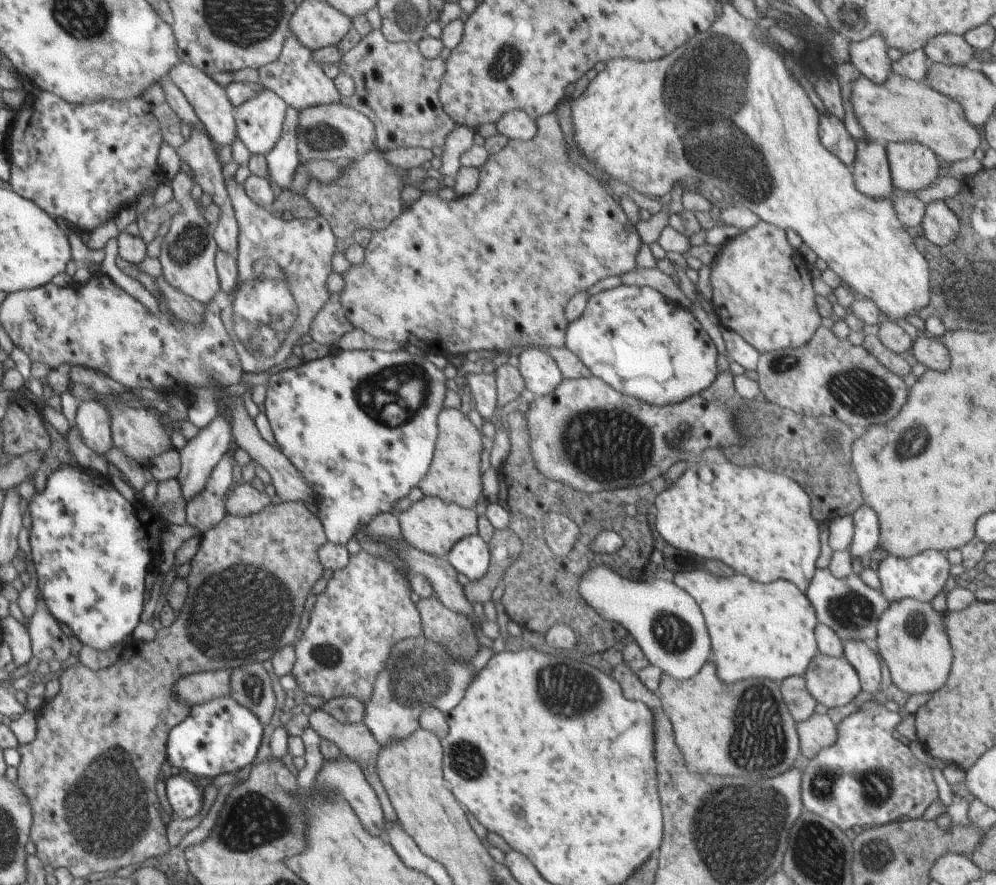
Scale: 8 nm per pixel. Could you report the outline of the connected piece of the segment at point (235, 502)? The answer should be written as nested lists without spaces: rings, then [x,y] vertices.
[[[249,483],[238,484],[225,502],[228,514],[240,518],[250,517],[264,510],[271,502],[271,491],[260,492]]]

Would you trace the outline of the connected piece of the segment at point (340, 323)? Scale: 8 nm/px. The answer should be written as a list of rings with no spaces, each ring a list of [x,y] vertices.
[[[332,294],[314,317],[309,333],[318,344],[332,344],[332,336],[336,332],[342,332],[343,335],[352,329],[354,326],[350,324],[342,310],[340,295]]]

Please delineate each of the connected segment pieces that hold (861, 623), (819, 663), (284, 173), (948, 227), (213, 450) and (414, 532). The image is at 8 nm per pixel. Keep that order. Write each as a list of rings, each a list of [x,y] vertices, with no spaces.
[[[828,567],[815,570],[805,595],[816,612],[817,622],[834,630],[843,641],[862,640],[868,643],[874,641],[880,614],[891,604],[879,590],[864,584],[856,573],[839,579]]]
[[[816,655],[803,677],[812,698],[826,708],[850,704],[861,691],[860,677],[843,656]]]
[[[287,106],[283,122],[282,136],[278,144],[272,148],[272,152],[266,154],[268,179],[272,182],[277,192],[290,188],[294,174],[298,170],[301,157],[298,152],[298,121],[300,118],[298,109]]]
[[[931,201],[926,204],[921,222],[924,236],[936,246],[951,243],[960,232],[960,220],[944,201]]]
[[[224,414],[217,415],[197,436],[187,442],[185,448],[179,451],[181,469],[177,477],[180,490],[186,498],[186,504],[206,488],[210,473],[214,470],[216,464],[220,462],[224,453],[228,452],[232,441],[232,432],[230,430],[232,430],[232,422],[228,422],[228,416],[224,416]]]
[[[423,497],[412,502],[407,510],[398,514],[402,536],[418,550],[430,556],[446,559],[450,549],[459,540],[467,536],[478,534],[477,510],[475,508],[462,508],[457,504],[442,502],[440,498]]]

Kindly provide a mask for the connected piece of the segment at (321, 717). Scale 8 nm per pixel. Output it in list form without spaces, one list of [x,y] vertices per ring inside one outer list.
[[[323,709],[313,710],[309,714],[309,723],[321,738],[328,740],[328,742],[332,742],[332,744],[336,744],[343,754],[346,754],[348,758],[352,758],[354,762],[358,762],[358,766],[362,768],[366,780],[368,780],[370,786],[372,786],[374,792],[376,792],[377,797],[379,798],[380,804],[383,808],[385,822],[396,822],[398,817],[396,816],[396,812],[394,812],[394,807],[390,802],[390,797],[388,796],[376,770],[376,760],[378,760],[381,746],[378,744],[378,741],[374,738],[374,735],[370,730],[368,730],[366,724],[363,722],[342,724],[342,722],[338,722],[336,718],[332,718],[332,716]]]

